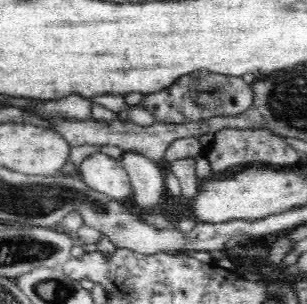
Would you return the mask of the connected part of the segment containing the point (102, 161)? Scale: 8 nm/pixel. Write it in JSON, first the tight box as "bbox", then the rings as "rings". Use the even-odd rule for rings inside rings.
{"bbox":[78,152,132,199],"rings":[[[97,152],[86,157],[80,164],[78,174],[94,191],[113,199],[132,197],[131,178],[122,160]]]}

